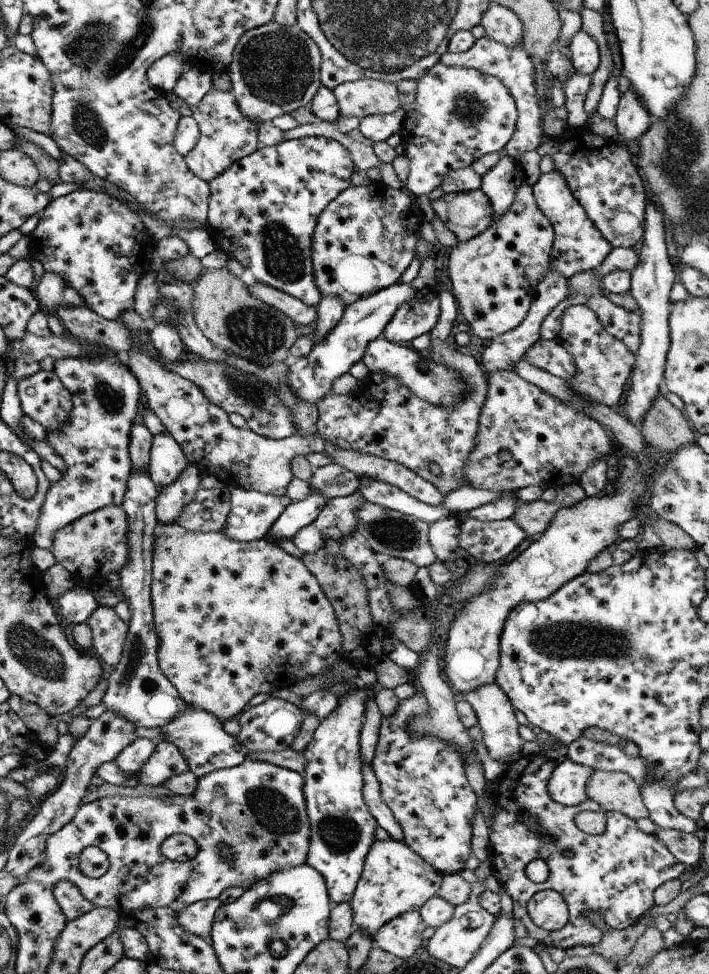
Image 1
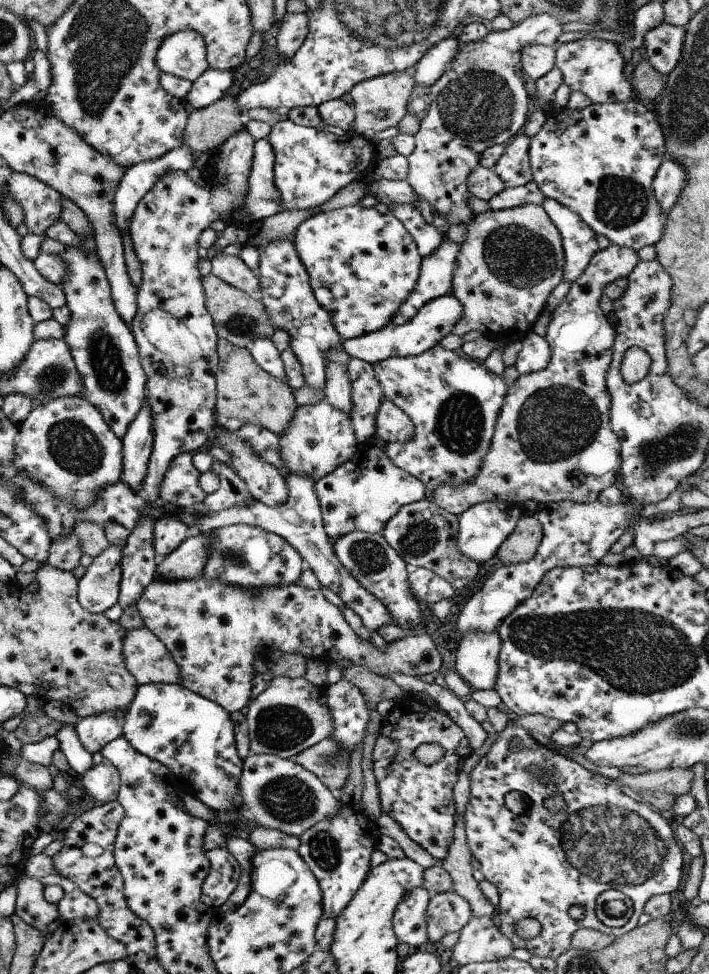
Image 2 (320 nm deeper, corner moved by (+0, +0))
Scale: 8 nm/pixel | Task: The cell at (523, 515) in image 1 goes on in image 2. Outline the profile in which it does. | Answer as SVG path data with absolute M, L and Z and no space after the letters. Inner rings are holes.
M521 517L497 549L499 562L504 565L526 563L535 554L541 537L542 525L537 517Z

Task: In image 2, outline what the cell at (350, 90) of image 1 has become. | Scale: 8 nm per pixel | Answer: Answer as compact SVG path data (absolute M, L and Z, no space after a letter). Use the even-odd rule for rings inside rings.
M402 70L395 73L379 75L361 82L358 82L348 92L348 96L353 101L354 121L351 130L357 135L371 141L377 132L397 126L399 120L408 112L407 105L409 94L414 89L415 82L411 75L411 70Z

